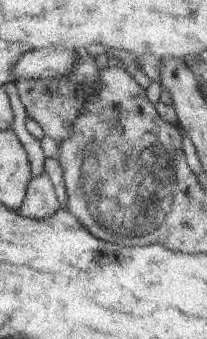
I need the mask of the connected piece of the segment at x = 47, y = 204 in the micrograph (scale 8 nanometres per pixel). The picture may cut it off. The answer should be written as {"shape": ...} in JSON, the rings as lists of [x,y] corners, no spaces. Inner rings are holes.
{"shape":[[[43,172],[41,176],[30,178],[24,202],[20,205],[18,212],[26,218],[44,220],[56,214],[59,208],[56,191],[48,174]]]}

